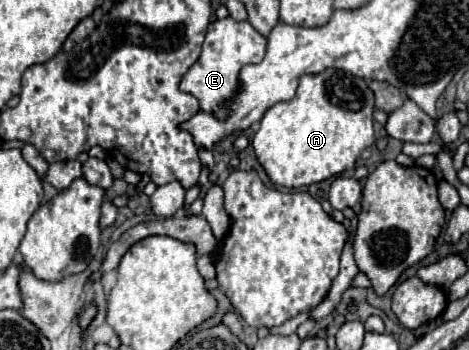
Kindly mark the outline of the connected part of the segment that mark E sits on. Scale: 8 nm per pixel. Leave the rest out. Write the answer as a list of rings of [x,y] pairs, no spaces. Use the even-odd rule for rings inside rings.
[[[231,16],[223,20],[213,20],[207,28],[207,36],[203,42],[203,52],[199,60],[187,70],[181,80],[181,90],[193,94],[199,100],[203,112],[215,112],[221,118],[227,118],[223,106],[235,94],[237,88],[237,74],[245,64],[257,64],[265,56],[267,40],[249,24],[249,22],[235,22]]]

